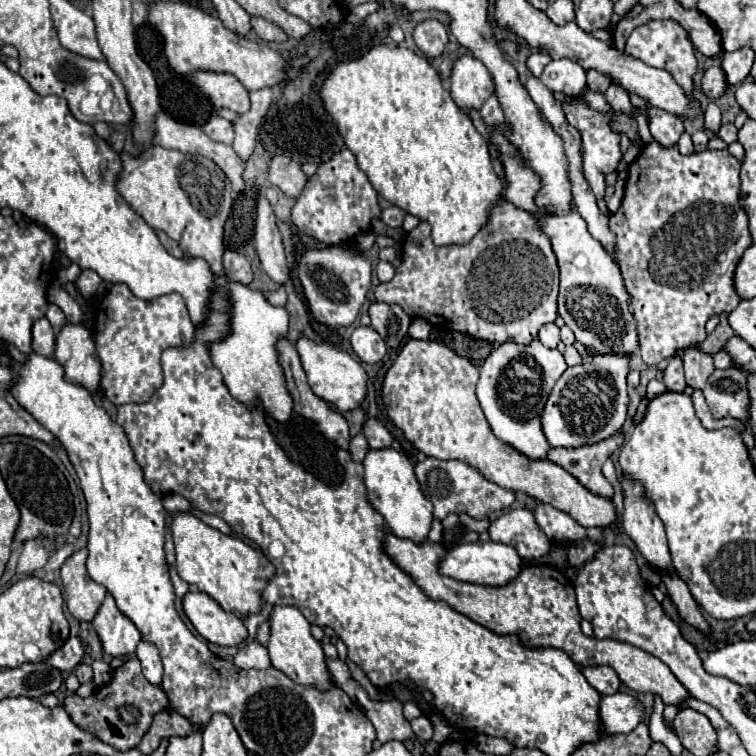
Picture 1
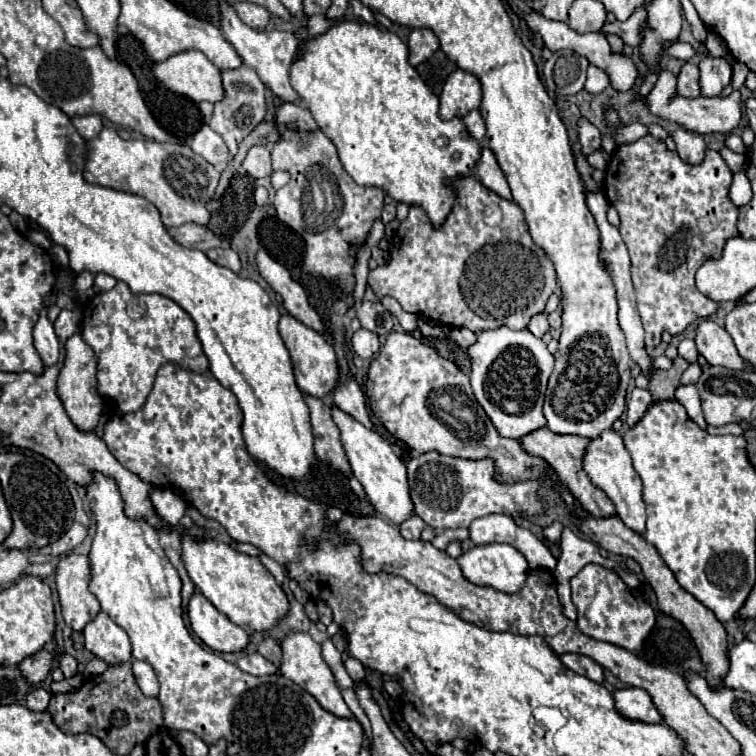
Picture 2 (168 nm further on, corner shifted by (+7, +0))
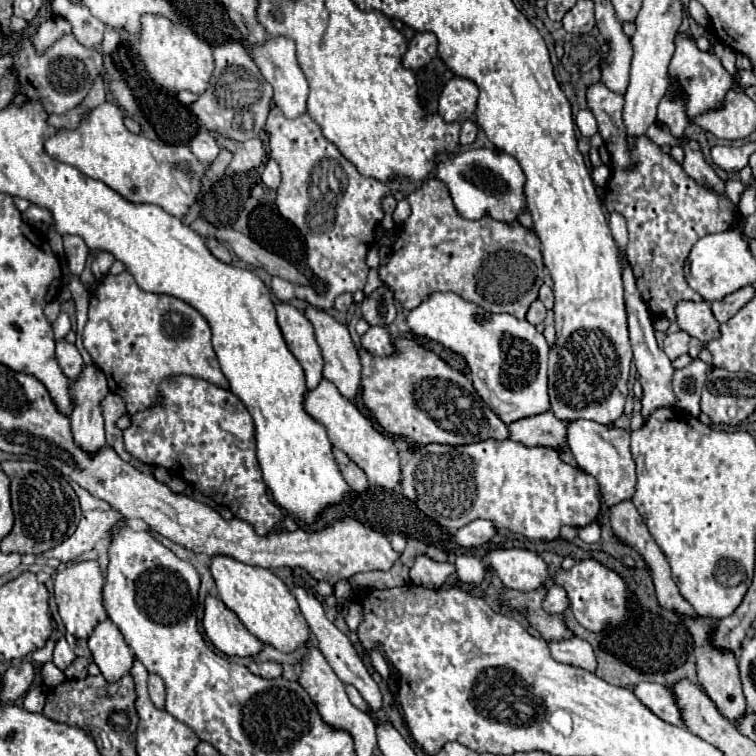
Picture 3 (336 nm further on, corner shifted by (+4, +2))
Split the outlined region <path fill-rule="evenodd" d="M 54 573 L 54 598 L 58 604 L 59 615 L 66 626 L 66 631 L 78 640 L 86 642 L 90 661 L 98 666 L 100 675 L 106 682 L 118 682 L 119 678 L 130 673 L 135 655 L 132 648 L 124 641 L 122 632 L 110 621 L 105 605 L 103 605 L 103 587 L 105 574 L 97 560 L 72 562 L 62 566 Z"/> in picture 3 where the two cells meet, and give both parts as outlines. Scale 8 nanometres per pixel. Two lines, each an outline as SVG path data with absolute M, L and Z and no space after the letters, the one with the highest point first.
M97 560L72 562L62 566L54 573L54 598L58 604L59 615L66 626L66 631L82 642L87 642L99 622L109 619L103 605L103 587L105 574Z
M110 619L98 623L86 647L89 649L90 661L98 666L106 682L118 682L119 678L130 673L135 655L124 641L122 632Z

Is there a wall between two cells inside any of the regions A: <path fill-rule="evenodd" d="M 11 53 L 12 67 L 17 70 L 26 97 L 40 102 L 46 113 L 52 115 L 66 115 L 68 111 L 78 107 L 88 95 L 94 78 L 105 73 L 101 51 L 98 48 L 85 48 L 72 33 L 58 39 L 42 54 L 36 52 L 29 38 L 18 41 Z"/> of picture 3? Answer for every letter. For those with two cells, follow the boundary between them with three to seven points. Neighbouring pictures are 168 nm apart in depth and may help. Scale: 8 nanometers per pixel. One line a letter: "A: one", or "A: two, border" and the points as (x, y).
A: one

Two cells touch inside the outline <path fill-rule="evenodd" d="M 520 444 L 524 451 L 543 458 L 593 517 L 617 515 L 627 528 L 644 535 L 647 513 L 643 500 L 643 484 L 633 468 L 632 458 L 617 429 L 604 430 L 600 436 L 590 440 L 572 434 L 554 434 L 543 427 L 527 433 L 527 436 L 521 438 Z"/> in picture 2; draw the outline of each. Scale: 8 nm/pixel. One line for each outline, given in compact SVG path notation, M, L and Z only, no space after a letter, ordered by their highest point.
M546 427L527 433L527 436L523 436L520 440L524 451L529 452L533 456L543 458L549 464L549 467L557 473L560 480L569 488L568 490L570 490L571 494L581 502L585 510L589 511L595 518L606 518L607 516L616 515L616 509L609 496L601 488L597 488L591 482L587 472L585 472L583 460L590 443L590 438L572 434L554 434Z
M612 428L604 430L600 436L591 440L583 460L585 472L591 482L601 488L615 505L616 515L633 532L644 535L647 525L646 504L643 500L643 484L641 477L633 468L632 458L623 445L622 436Z

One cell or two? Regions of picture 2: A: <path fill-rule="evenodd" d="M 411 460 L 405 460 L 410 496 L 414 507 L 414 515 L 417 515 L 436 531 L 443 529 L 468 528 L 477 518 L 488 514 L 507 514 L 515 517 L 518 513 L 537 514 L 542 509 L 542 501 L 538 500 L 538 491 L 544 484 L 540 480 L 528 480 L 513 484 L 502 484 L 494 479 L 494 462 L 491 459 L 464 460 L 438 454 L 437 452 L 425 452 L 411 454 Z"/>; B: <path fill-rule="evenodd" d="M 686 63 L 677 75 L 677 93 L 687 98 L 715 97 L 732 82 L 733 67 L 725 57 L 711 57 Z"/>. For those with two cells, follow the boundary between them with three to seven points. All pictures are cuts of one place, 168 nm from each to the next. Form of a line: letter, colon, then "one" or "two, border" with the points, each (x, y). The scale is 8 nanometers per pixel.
A: one
B: two, border (697, 62), (700, 93), (702, 95)

